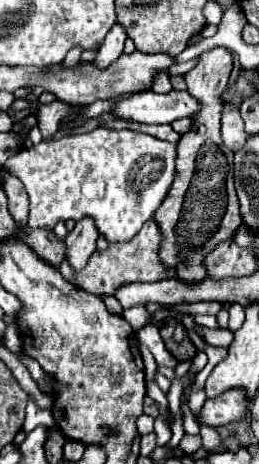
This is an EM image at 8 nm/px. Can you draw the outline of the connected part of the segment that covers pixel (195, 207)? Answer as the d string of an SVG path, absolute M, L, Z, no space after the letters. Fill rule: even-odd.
M211 48L197 58L197 66L185 74L187 90L197 100L201 100L203 110L195 114L193 132L183 134L177 144L177 178L157 208L153 218L159 222L163 242L161 242L161 262L165 266L177 268L177 278L189 284L201 282L205 278L201 260L203 256L223 240L231 240L233 232L241 224L239 200L233 188L233 152L223 146L219 134L221 118L221 92L225 90L233 70L233 54L227 48Z

